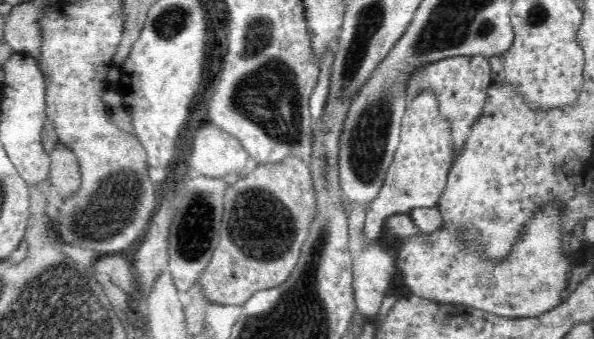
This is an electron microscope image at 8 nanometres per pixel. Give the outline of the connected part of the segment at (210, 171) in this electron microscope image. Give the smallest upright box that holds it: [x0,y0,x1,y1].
[187,123,250,179]

